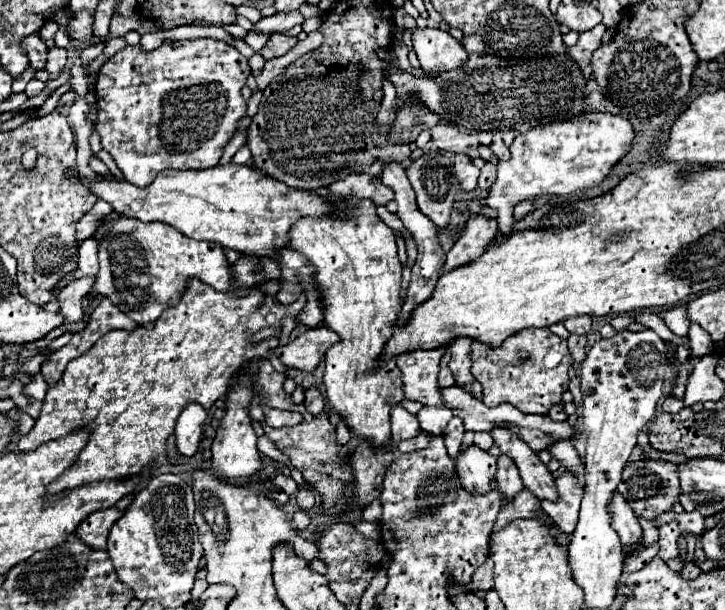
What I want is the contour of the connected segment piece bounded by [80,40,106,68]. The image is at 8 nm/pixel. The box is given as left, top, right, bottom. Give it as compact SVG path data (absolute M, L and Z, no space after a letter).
M96 40L96 42L88 44L88 46L86 46L86 48L80 52L80 58L82 58L82 66L86 68L90 60L94 60L96 56L100 56L100 54L102 54L102 50L104 50L104 46L106 46L106 40Z

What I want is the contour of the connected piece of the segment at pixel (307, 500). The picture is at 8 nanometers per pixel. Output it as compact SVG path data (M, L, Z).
M306 488L298 490L298 494L296 494L296 504L298 504L302 510L308 512L308 510L314 506L314 494L312 494L310 490L306 490Z

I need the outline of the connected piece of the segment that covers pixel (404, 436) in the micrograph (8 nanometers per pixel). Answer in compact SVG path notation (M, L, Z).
M394 406L392 410L392 416L390 416L390 422L392 422L392 440L394 442L400 442L400 440L408 440L408 438L414 438L416 434L420 434L420 426L418 426L418 420L414 414L410 414L404 406Z

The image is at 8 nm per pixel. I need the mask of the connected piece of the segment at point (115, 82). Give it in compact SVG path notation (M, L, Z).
M212 38L182 40L162 44L146 52L142 46L124 46L104 62L94 86L98 120L96 132L100 134L102 148L114 158L120 172L134 186L148 186L160 170L194 170L216 166L222 148L236 130L236 122L246 112L246 102L240 88L250 76L248 60L230 44Z

